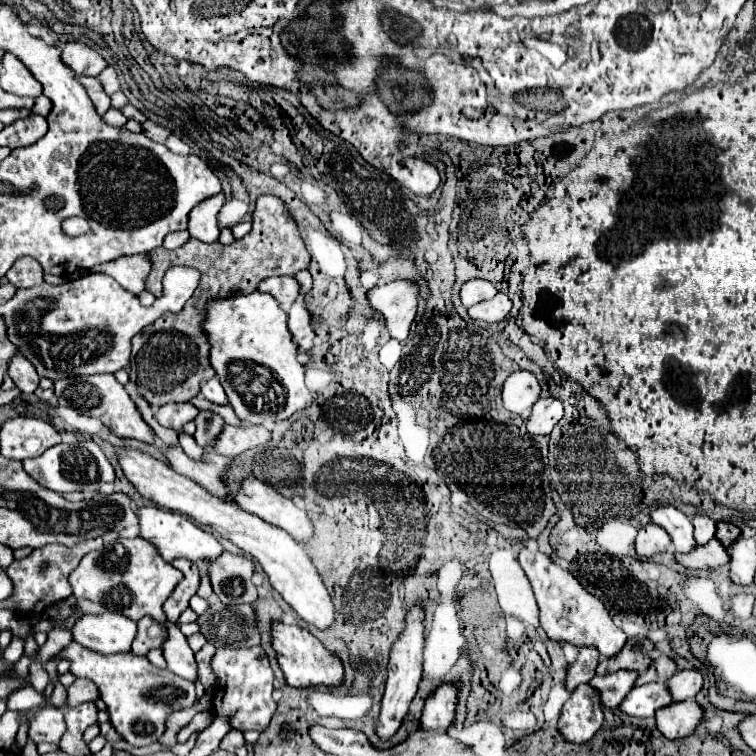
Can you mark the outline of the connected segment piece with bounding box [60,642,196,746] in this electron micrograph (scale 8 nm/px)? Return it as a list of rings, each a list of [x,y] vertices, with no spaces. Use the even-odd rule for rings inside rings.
[[[70,642],[62,652],[62,658],[70,658],[70,672],[78,678],[90,678],[98,690],[100,698],[108,706],[110,722],[118,730],[118,734],[132,746],[148,746],[158,742],[164,734],[164,724],[174,710],[184,710],[194,706],[196,692],[194,682],[188,682],[170,672],[162,672],[146,656],[128,654],[110,654],[104,656],[100,652],[88,650],[76,642]]]

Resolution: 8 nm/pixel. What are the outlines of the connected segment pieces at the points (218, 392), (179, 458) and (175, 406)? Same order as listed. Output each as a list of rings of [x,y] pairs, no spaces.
[[[216,376],[210,378],[208,382],[204,382],[200,392],[204,394],[206,400],[210,400],[214,404],[228,404],[228,396],[226,396],[226,392],[224,392],[224,388],[222,388],[222,384],[220,384],[220,380]]]
[[[168,446],[162,452],[170,460],[170,464],[176,472],[192,478],[196,484],[206,488],[210,494],[214,494],[222,500],[228,498],[228,486],[224,480],[224,470],[230,468],[230,464],[232,464],[230,458],[216,454],[216,452],[206,452],[200,462],[194,462],[182,452],[180,446],[174,446],[174,448]]]
[[[170,402],[168,406],[162,406],[156,414],[156,420],[172,430],[180,430],[184,424],[192,422],[198,414],[198,408],[190,402]]]

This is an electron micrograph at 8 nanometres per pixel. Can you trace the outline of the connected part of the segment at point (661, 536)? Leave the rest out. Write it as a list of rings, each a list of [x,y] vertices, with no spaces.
[[[646,524],[640,528],[636,538],[636,552],[642,558],[652,558],[656,554],[666,552],[672,546],[670,534],[656,524]]]

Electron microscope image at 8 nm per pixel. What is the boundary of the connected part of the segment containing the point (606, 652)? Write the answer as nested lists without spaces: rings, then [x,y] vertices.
[[[526,548],[520,552],[518,562],[524,568],[536,594],[540,606],[540,624],[552,640],[572,642],[576,646],[596,646],[598,652],[606,658],[622,650],[626,642],[624,630],[614,624],[610,610],[596,596],[592,596],[568,570],[560,568],[548,554],[538,550],[530,552]]]

